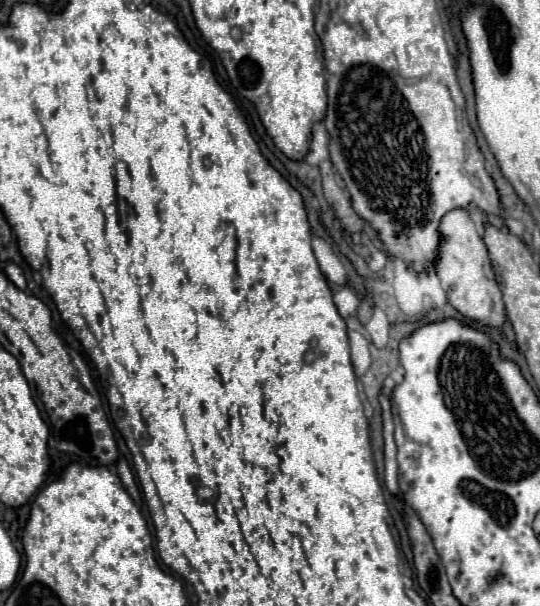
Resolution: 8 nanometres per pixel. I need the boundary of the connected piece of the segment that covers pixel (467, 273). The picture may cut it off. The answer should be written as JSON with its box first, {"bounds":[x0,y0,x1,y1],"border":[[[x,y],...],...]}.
{"bounds":[437,209,505,329],"border":[[[453,209],[447,213],[439,227],[441,233],[441,247],[437,259],[437,275],[441,287],[447,293],[449,303],[469,321],[479,323],[481,327],[495,327],[501,329],[505,323],[505,305],[501,299],[499,283],[495,281],[491,261],[487,255],[487,247],[479,237],[471,217],[463,209]]]}

